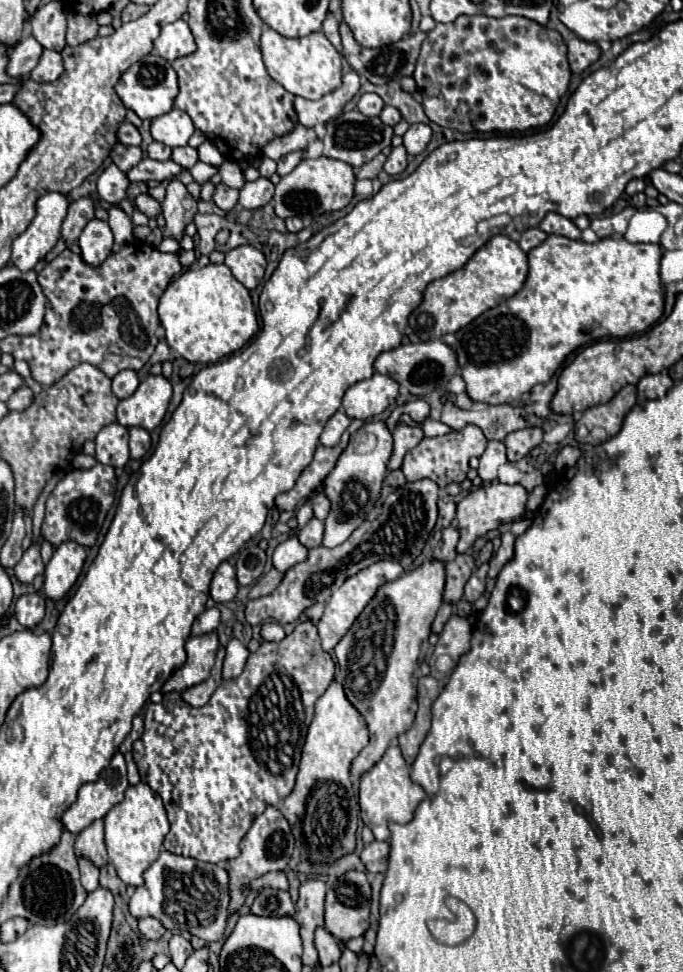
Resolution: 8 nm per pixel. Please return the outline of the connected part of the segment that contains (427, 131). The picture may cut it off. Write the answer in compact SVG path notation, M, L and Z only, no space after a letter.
M411 124L403 136L403 144L409 154L421 154L431 140L431 128L427 124Z

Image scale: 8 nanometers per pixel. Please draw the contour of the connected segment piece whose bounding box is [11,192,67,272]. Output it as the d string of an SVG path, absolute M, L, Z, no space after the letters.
M51 192L37 200L35 218L29 228L13 240L11 262L21 270L29 272L45 254L57 244L61 236L61 222L67 214L67 198Z

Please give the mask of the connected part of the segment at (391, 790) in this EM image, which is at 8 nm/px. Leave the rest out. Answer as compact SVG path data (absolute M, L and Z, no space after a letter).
M391 744L383 758L361 776L361 788L359 788L359 804L361 804L361 818L365 826L371 828L377 840L389 840L389 822L407 824L413 820L415 808L421 800L425 800L425 790L419 784L413 784L409 778L409 768L401 756L401 750L397 744Z

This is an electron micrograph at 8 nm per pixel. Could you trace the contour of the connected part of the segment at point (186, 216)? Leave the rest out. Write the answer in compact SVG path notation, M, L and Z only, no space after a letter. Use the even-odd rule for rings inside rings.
M173 180L167 186L167 196L161 204L163 216L165 216L165 236L171 236L179 240L185 232L185 226L193 222L193 216L197 214L197 200L187 192L185 184L181 180Z

